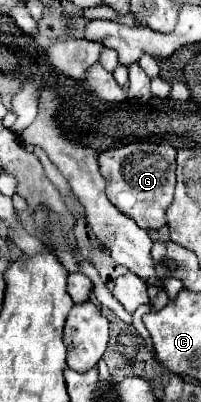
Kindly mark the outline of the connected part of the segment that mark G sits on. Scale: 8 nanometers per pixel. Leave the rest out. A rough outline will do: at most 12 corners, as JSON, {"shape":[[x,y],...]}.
{"shape":[[171,144],[99,154],[107,198],[141,228],[167,224]]}

